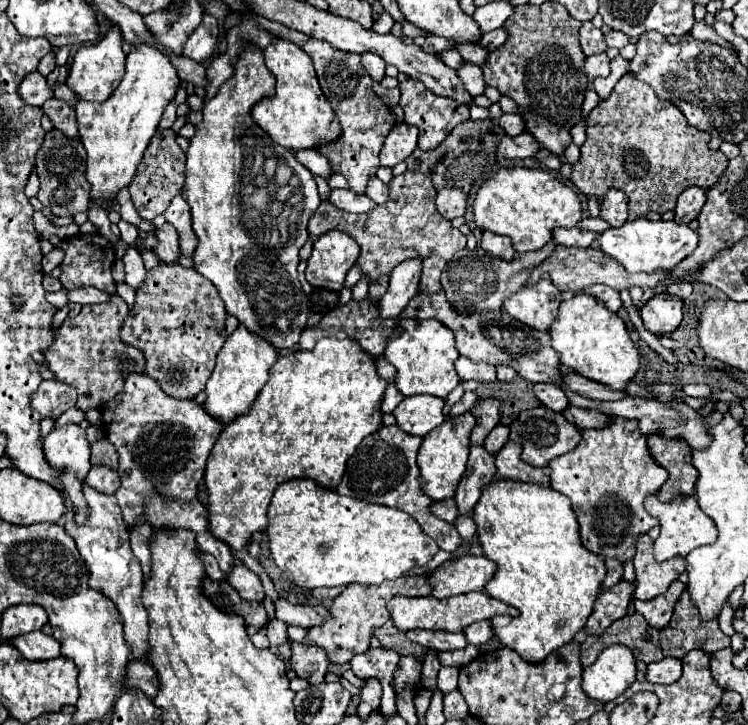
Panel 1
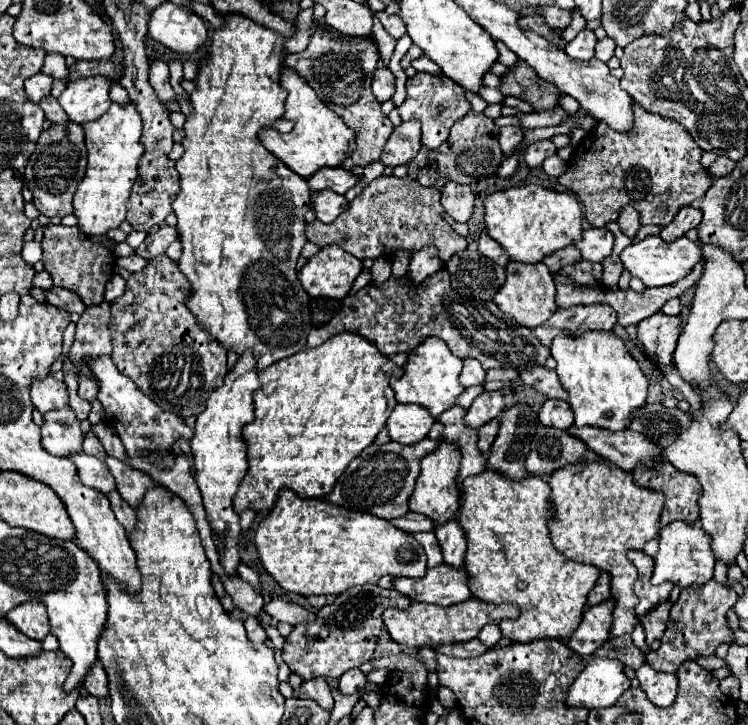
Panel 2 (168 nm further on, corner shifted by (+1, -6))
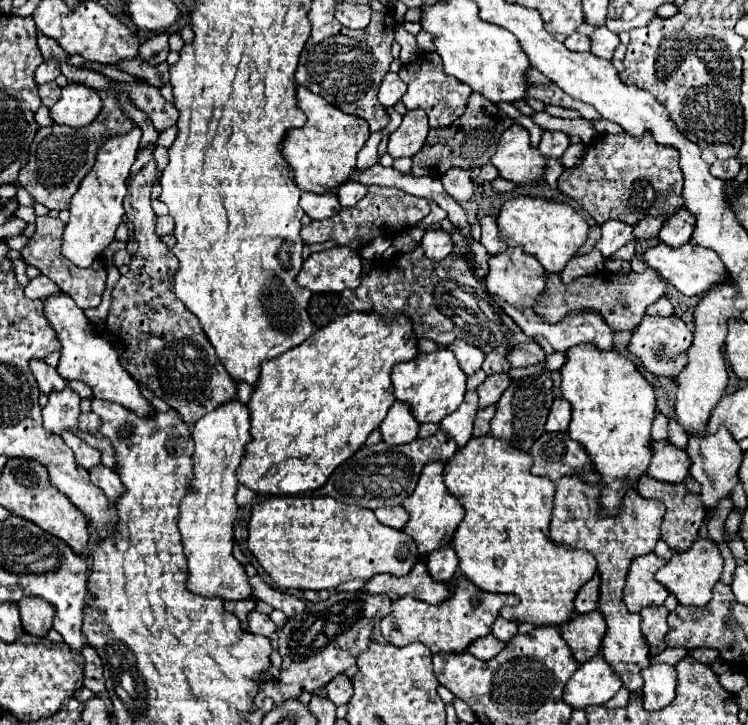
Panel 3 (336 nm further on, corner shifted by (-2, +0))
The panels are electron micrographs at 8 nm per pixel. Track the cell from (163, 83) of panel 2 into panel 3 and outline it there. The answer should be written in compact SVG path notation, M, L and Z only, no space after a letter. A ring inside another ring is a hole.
M166 32L152 36L148 42L144 42L144 44L140 46L140 56L142 56L150 66L158 66L158 64L166 62L168 52L170 52L170 46L168 46L168 34L166 34Z

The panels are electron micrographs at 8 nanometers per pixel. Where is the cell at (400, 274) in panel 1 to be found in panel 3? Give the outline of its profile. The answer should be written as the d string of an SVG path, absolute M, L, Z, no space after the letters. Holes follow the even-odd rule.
M428 230L424 234L420 246L424 248L424 254L434 262L444 260L452 252L452 240L450 240L448 232L444 232L444 230L438 230L438 232Z

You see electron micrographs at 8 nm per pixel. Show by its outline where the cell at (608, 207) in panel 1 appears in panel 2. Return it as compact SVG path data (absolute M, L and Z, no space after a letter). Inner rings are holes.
M625 208L625 212L621 212L621 220L619 220L617 224L619 224L619 228L623 230L625 236L635 238L637 230L641 228L641 220L639 220L639 216L637 216L637 210Z

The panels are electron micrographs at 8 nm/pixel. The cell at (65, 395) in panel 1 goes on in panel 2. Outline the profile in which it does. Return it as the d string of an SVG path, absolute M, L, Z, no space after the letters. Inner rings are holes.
M47 376L43 380L33 380L31 384L31 400L35 408L45 414L53 408L65 408L69 404L69 394L65 382L55 380L53 376Z

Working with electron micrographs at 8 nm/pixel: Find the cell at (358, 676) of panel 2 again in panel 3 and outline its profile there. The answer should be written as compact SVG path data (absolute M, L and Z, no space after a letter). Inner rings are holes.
M340 674L336 676L330 684L328 684L328 698L340 706L340 704L346 704L350 698L352 698L352 682L346 674Z

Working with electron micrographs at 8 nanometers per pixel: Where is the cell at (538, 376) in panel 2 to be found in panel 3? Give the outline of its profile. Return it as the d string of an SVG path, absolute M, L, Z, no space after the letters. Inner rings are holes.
M528 342L522 346L516 346L508 356L508 362L512 368L526 368L526 366L536 366L546 360L546 354L542 352L542 346L536 342Z

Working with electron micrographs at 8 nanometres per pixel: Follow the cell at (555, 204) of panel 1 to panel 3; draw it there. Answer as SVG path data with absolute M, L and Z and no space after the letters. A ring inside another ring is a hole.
M516 196L506 200L496 222L500 238L508 246L520 246L526 254L536 256L546 272L562 272L566 262L578 252L588 236L588 222L576 208L536 196Z

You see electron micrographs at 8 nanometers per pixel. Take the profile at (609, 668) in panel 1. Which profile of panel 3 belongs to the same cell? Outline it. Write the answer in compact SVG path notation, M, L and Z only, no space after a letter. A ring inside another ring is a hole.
M602 654L592 656L588 662L580 664L578 670L564 686L564 702L572 708L586 708L592 704L606 704L620 690L620 678L608 668Z

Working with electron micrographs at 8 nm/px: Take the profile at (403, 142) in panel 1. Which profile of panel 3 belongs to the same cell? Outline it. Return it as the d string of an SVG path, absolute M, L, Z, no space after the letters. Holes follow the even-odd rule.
M424 110L406 112L402 124L390 134L388 154L392 158L414 156L424 146L426 134L428 134L428 118Z

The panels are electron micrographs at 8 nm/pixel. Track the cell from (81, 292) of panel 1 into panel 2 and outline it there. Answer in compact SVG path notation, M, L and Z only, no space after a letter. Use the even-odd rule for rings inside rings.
M49 288L45 290L45 300L57 308L63 308L67 312L77 312L81 314L85 310L85 304L81 304L81 300L77 300L75 292L69 292L67 288Z

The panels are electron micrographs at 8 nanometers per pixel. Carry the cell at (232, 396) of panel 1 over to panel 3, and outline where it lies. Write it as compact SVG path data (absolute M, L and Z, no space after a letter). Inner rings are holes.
M238 398L204 414L192 428L194 438L194 478L198 496L186 496L180 504L180 534L188 558L188 590L200 596L220 596L224 600L244 600L252 594L244 566L232 556L234 520L238 506L234 494L238 488L236 468L240 466L246 444L250 442L250 410Z

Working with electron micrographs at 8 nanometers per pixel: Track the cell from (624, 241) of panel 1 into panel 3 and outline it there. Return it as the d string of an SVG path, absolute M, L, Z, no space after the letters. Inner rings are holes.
M662 242L652 246L652 248L646 248L644 254L642 254L642 260L646 266L654 268L668 284L676 286L682 294L686 296L702 296L708 288L712 288L714 284L718 284L722 278L724 278L724 264L720 262L720 258L708 250L708 248L702 248L698 244L684 244L680 248L668 248L664 246Z

